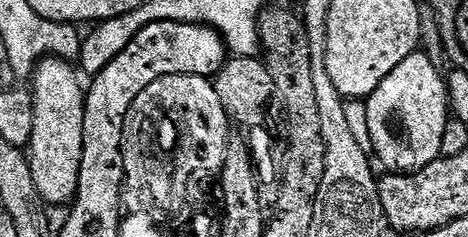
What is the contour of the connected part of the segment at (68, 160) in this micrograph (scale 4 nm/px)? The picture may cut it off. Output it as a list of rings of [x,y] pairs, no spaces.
[[[49,55],[47,58],[40,61],[40,63],[37,65],[34,71],[34,79],[36,78],[36,85],[32,86],[30,88],[31,94],[32,94],[32,138],[30,141],[30,159],[32,161],[32,173],[34,174],[34,183],[38,185],[38,194],[42,194],[42,198],[44,199],[45,204],[49,206],[55,206],[55,204],[64,204],[64,206],[71,205],[72,201],[76,199],[76,191],[78,190],[78,174],[82,170],[82,150],[84,149],[84,123],[86,122],[86,84],[83,84],[82,81],[80,81],[81,73],[78,71],[76,73],[75,63],[71,59],[61,59],[58,55]]]

